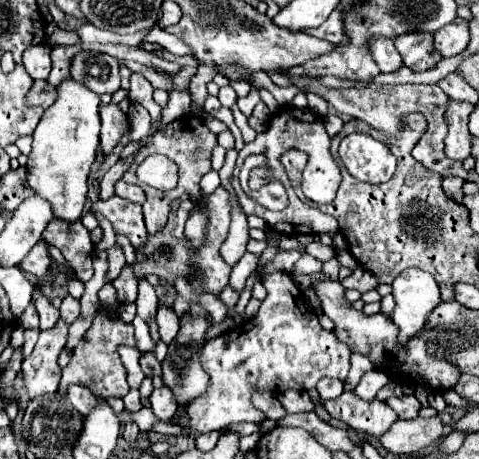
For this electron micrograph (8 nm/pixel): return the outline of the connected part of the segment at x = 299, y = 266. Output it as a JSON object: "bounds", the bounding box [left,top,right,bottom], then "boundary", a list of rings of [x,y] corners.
{"bounds":[294,253,322,275],"boundary":[[[304,253],[302,257],[300,257],[300,261],[294,265],[294,273],[296,275],[304,275],[304,273],[318,273],[322,269],[322,261],[318,261],[318,259],[314,259],[312,255],[308,255],[308,253]]]}

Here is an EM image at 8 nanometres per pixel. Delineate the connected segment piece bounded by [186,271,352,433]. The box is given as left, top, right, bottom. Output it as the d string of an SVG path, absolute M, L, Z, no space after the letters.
M276 272L264 277L268 291L260 305L260 311L248 319L248 323L226 331L210 339L202 351L202 367L210 373L210 385L204 395L194 399L186 413L190 425L186 431L208 433L222 429L228 423L238 421L264 421L266 413L256 409L252 395L266 391L280 395L288 389L308 391L316 387L322 377L346 379L350 371L350 349L336 341L326 331L314 313L308 311L300 287L292 281L287 272Z

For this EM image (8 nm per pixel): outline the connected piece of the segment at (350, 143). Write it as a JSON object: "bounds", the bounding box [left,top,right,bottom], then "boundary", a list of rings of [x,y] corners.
{"bounds":[340,133,396,183],"boundary":[[[352,133],[342,139],[340,159],[352,177],[366,183],[390,181],[396,171],[392,151],[366,133]]]}

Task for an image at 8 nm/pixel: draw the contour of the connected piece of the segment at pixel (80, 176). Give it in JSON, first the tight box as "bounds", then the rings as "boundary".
{"bounds":[26,79,100,221],"boundary":[[[74,79],[58,85],[58,99],[48,107],[32,133],[34,143],[26,163],[26,179],[38,197],[52,205],[56,219],[80,221],[88,199],[88,173],[100,141],[100,97]]]}

